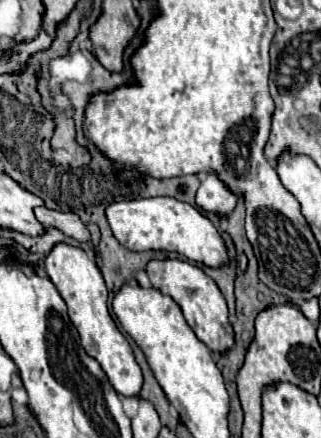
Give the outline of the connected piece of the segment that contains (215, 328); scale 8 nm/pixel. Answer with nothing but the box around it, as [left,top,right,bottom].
[147,260,233,354]

